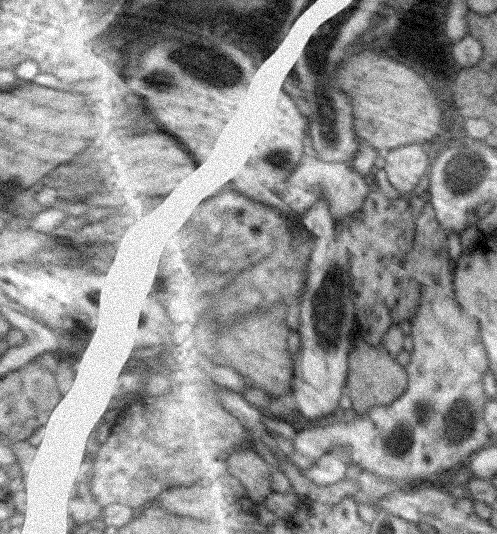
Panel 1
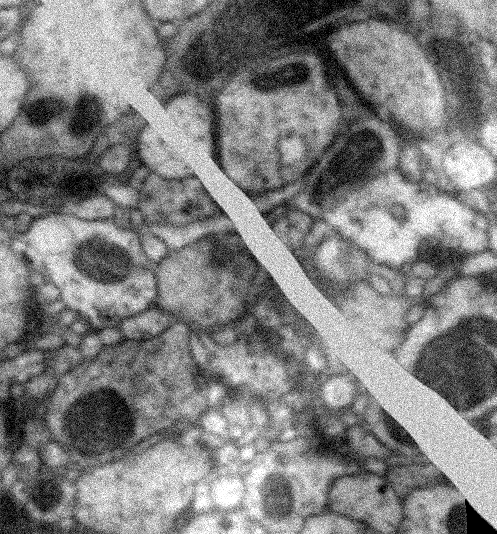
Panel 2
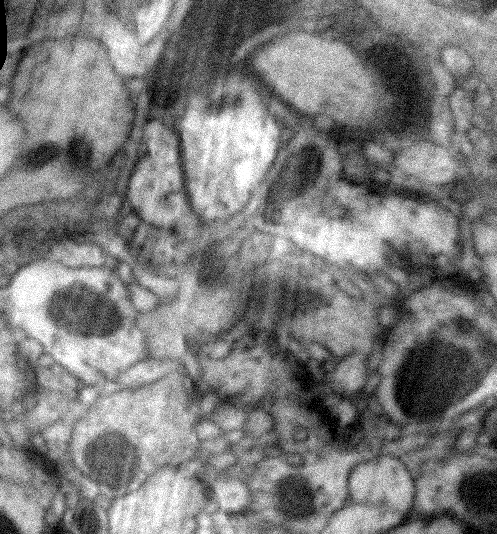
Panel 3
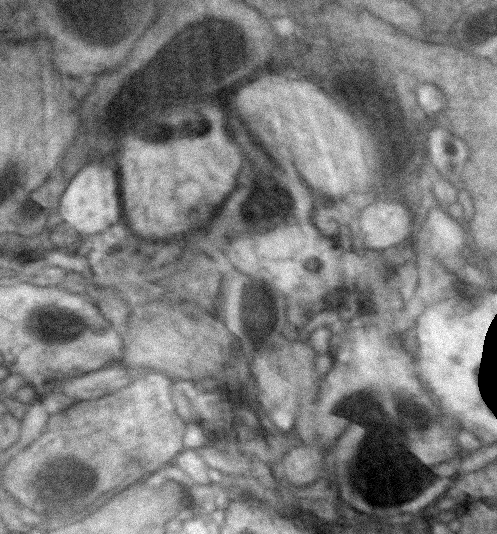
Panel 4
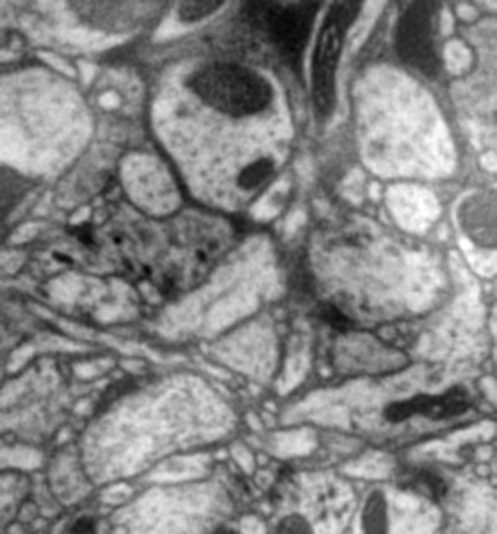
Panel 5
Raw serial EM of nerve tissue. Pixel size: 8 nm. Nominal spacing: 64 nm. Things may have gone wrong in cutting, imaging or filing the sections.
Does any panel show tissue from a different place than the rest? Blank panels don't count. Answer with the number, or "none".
none

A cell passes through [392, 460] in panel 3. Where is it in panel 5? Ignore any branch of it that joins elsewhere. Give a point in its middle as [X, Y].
[390, 519]

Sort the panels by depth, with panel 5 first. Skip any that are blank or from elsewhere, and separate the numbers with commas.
5, 1, 4, 2, 3

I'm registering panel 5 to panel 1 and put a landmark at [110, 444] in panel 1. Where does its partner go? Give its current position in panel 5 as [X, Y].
[99, 422]

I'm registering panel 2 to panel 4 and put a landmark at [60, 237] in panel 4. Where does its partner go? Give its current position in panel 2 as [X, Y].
[109, 163]

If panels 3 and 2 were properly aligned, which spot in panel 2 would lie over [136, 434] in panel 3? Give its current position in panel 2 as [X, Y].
[132, 393]

